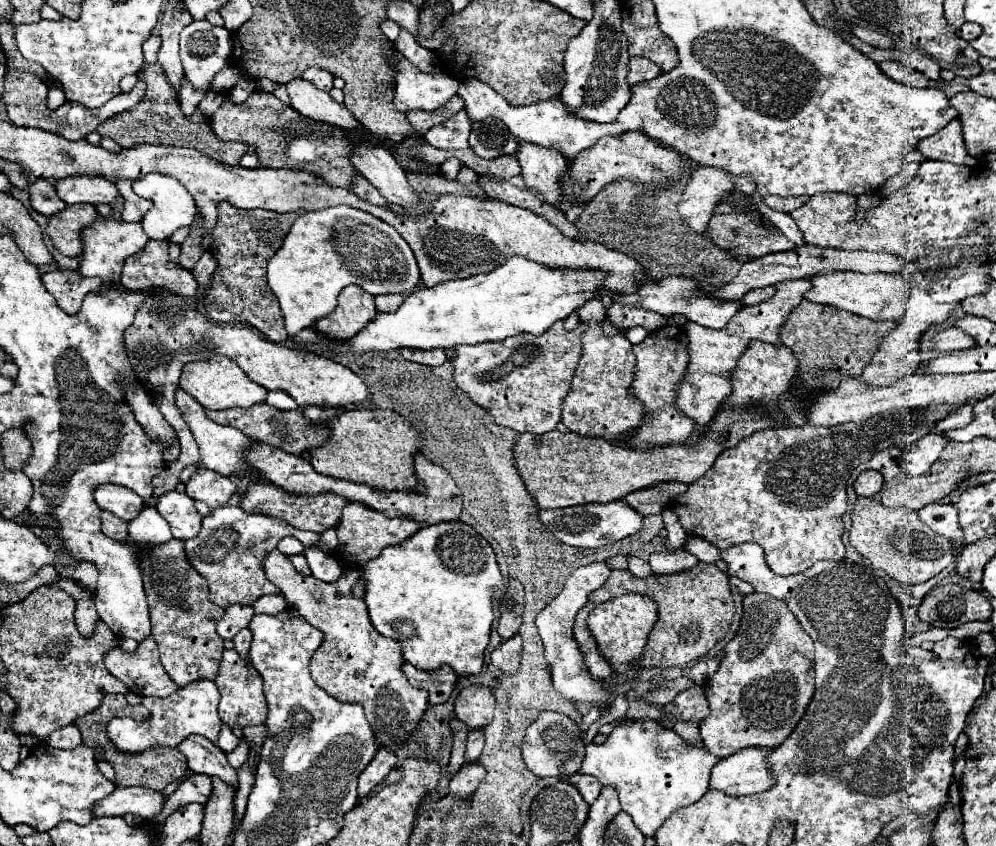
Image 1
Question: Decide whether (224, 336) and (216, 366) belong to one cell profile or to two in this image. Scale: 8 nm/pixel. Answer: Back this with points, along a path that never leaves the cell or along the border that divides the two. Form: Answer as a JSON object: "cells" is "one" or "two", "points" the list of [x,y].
{"cells":"two","points":[[179,387],[179,379],[186,364],[210,360],[213,355],[220,355],[235,360],[235,363],[246,372],[252,382],[263,386],[269,391]]}

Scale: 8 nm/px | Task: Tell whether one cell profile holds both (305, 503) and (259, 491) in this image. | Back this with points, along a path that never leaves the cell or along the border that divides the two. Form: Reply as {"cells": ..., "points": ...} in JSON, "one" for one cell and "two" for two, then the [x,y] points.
{"cells":"one","points":[[287,507],[279,503]]}

